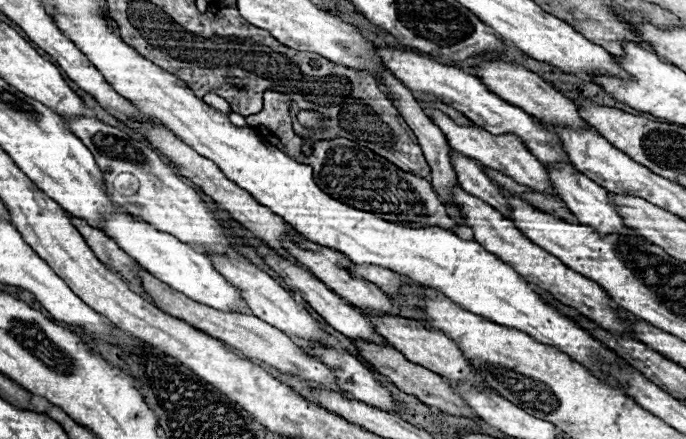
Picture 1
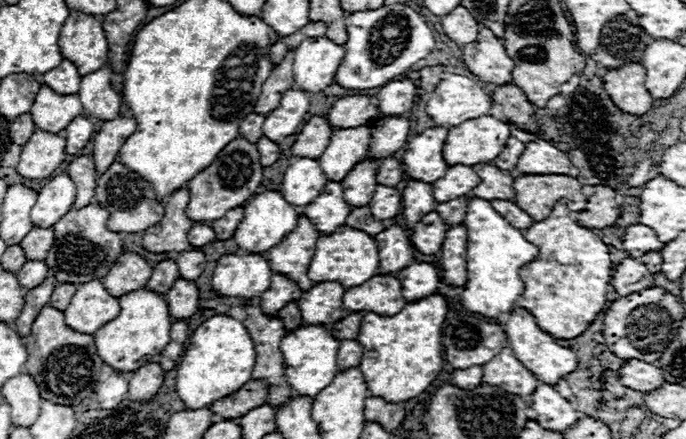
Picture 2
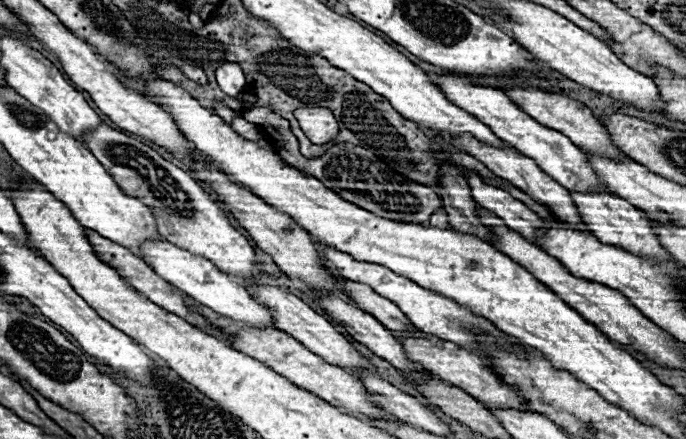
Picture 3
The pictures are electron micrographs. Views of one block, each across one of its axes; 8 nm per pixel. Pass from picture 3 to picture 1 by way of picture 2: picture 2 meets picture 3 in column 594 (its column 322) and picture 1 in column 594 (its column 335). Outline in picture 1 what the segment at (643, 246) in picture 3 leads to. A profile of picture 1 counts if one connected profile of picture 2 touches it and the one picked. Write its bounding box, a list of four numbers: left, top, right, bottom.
[548,166,640,236]

